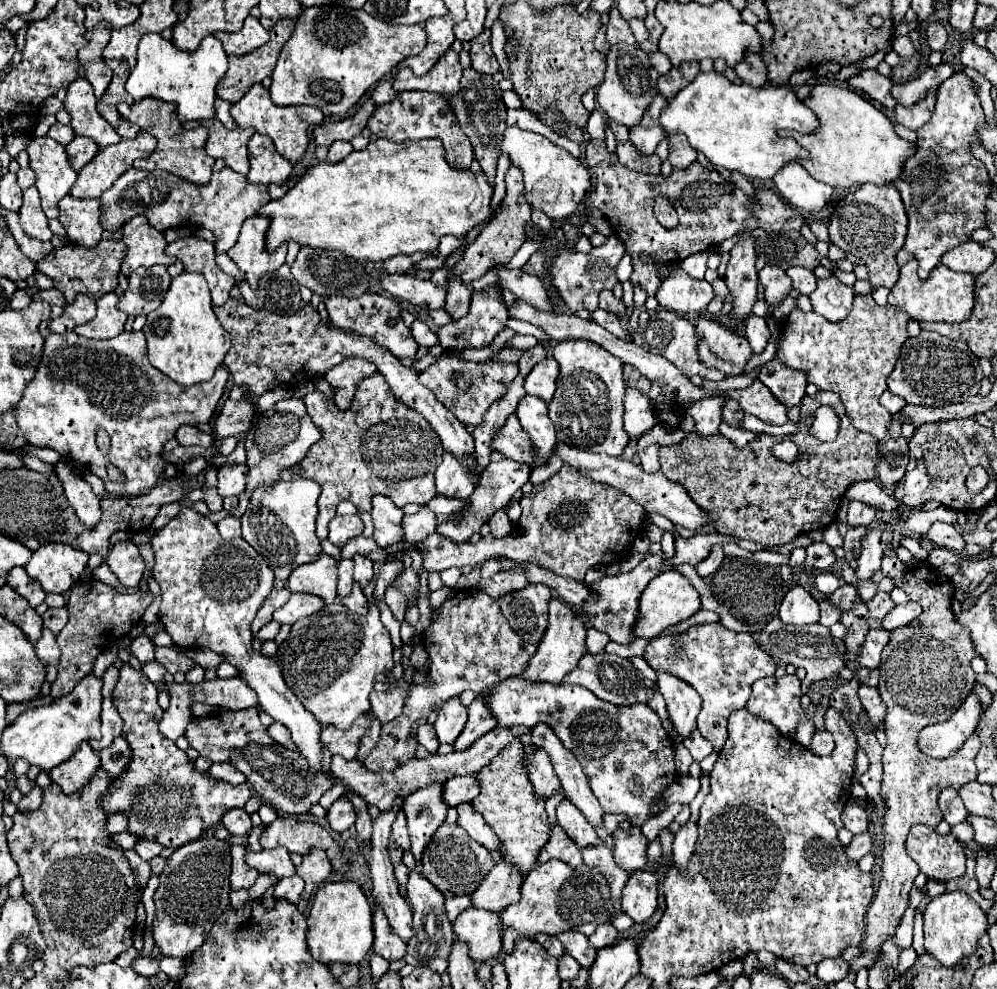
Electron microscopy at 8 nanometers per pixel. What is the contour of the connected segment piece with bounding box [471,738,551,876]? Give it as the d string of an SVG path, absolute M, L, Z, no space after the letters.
M515 738L483 770L477 772L477 782L479 782L481 792L479 792L479 796L471 804L485 818L485 822L497 832L497 836L501 838L501 858L513 862L521 870L521 874L525 876L537 864L537 854L539 854L541 846L545 846L545 840L549 840L551 828L547 824L545 800L537 798L533 794L533 786L529 784L529 778L525 774L525 766L523 764L525 764L525 760L523 760L523 744L521 744L519 738Z

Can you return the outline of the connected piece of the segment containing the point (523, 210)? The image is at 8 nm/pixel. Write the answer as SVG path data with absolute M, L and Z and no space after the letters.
M511 164L509 172L505 176L505 182L507 182L507 194L501 202L501 212L487 224L487 228L483 228L483 232L477 236L477 240L465 248L463 258L453 268L449 268L449 278L459 278L461 282L469 284L469 282L481 278L495 264L507 264L513 258L513 254L521 248L521 244L525 242L523 228L531 220L531 206L525 200L521 170Z

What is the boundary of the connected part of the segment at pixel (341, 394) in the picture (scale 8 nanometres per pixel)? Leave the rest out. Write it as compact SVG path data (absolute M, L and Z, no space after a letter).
M349 356L345 362L341 362L341 366L335 366L333 370L329 370L325 374L325 380L337 388L337 394L335 394L337 408L341 410L349 408L357 382L361 382L361 378L367 378L375 370L377 368L373 362L357 358L357 356Z

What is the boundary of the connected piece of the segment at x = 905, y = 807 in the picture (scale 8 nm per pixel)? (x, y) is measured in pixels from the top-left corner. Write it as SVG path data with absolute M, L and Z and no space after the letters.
M923 564L909 568L903 578L893 578L895 587L905 590L909 600L921 604L923 612L919 614L919 626L897 628L889 636L889 644L881 654L879 666L879 694L887 704L885 716L885 732L887 746L883 750L883 798L889 806L889 814L885 814L883 826L883 866L881 866L881 882L877 894L867 910L867 928L865 940L861 946L861 954L849 962L851 972L859 972L861 968L871 968L881 954L881 946L895 936L901 916L909 906L909 892L919 874L919 866L905 852L905 838L913 824L937 826L943 818L937 806L937 798L945 786L953 786L955 790L967 782L977 778L975 756L980 749L977 734L967 738L964 746L953 756L937 760L921 754L917 750L917 734L921 728L933 722L948 720L965 702L975 686L975 674L971 670L973 644L969 638L969 630L961 626L951 610L953 600L953 584L945 578L937 568Z

